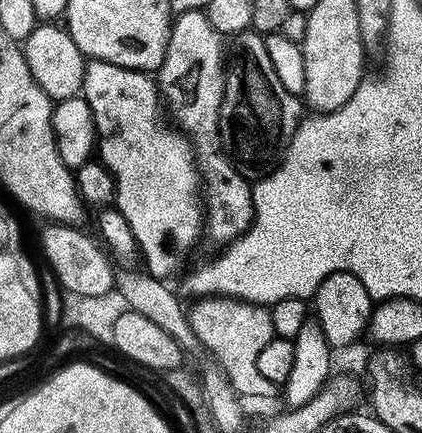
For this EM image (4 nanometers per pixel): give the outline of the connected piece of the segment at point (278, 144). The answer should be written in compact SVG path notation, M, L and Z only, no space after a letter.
M250 28L229 39L228 65L225 67L224 77L226 86L222 89L222 121L229 153L235 163L243 167L246 165L250 170L259 170L259 175L265 176L284 160L292 144L292 136L296 136L296 128L304 117L303 103L299 95L288 92L288 88L284 88L284 84L280 82L280 76L276 76L276 68L272 68L272 60L268 57L265 37L255 34Z

